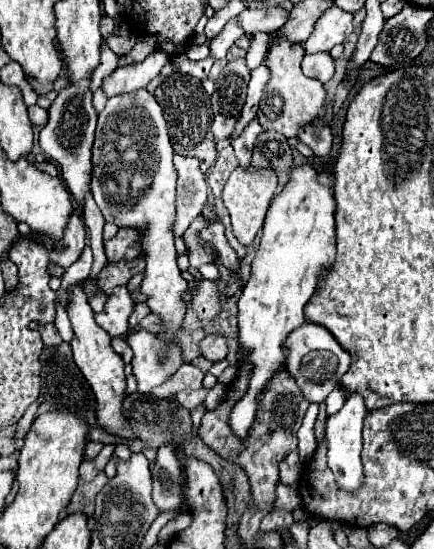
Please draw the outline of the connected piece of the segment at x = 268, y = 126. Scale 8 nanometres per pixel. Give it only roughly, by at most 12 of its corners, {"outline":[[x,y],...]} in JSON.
{"outline":[[286,39],[268,51],[260,99],[264,131],[298,137],[318,119],[324,85],[300,69],[304,47]]}

